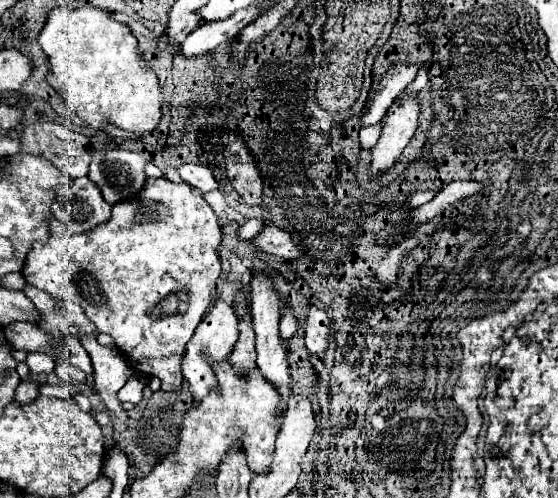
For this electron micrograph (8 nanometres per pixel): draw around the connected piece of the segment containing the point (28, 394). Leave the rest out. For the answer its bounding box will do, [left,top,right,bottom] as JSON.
[17,382,41,404]

